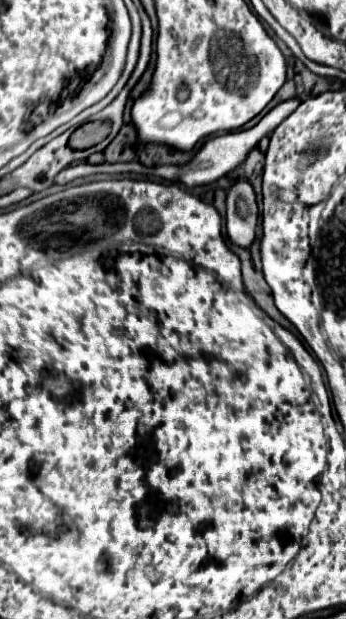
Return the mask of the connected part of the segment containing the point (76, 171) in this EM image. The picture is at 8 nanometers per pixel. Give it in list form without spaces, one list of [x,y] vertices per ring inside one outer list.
[[[291,98],[291,100],[285,100],[281,104],[277,104],[273,110],[269,110],[259,124],[255,124],[253,128],[249,130],[239,130],[239,132],[229,132],[229,134],[223,134],[223,136],[217,136],[217,138],[211,138],[203,144],[203,148],[197,152],[197,156],[185,164],[185,166],[159,166],[159,168],[147,168],[139,162],[125,162],[125,164],[99,164],[99,166],[93,166],[93,164],[75,164],[75,166],[67,166],[63,172],[60,172],[55,178],[55,184],[66,185],[75,180],[75,178],[83,178],[83,176],[93,176],[93,174],[141,174],[141,176],[157,176],[157,178],[163,178],[163,180],[169,180],[169,182],[181,182],[189,188],[193,186],[203,186],[203,184],[211,184],[223,176],[227,176],[229,172],[233,172],[235,168],[239,168],[249,152],[259,144],[259,140],[263,136],[267,136],[269,132],[273,132],[297,106],[301,104],[299,98]]]

